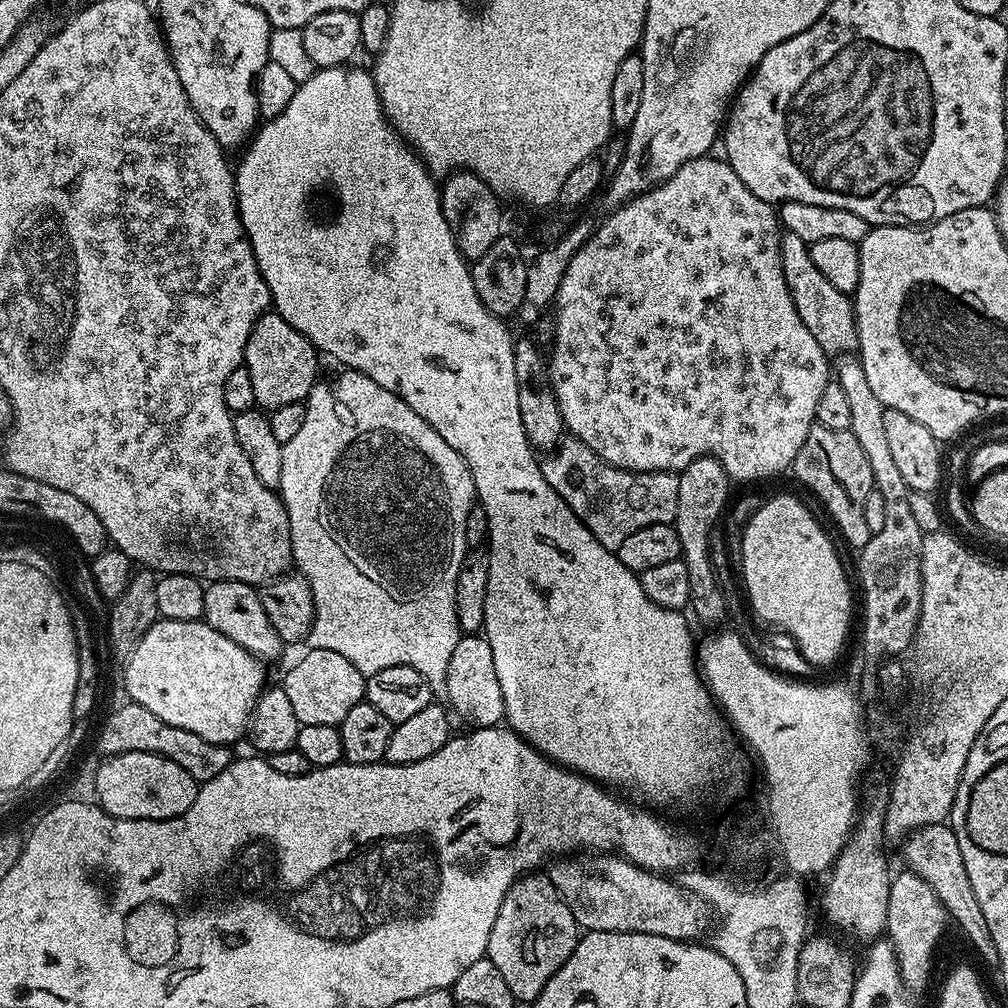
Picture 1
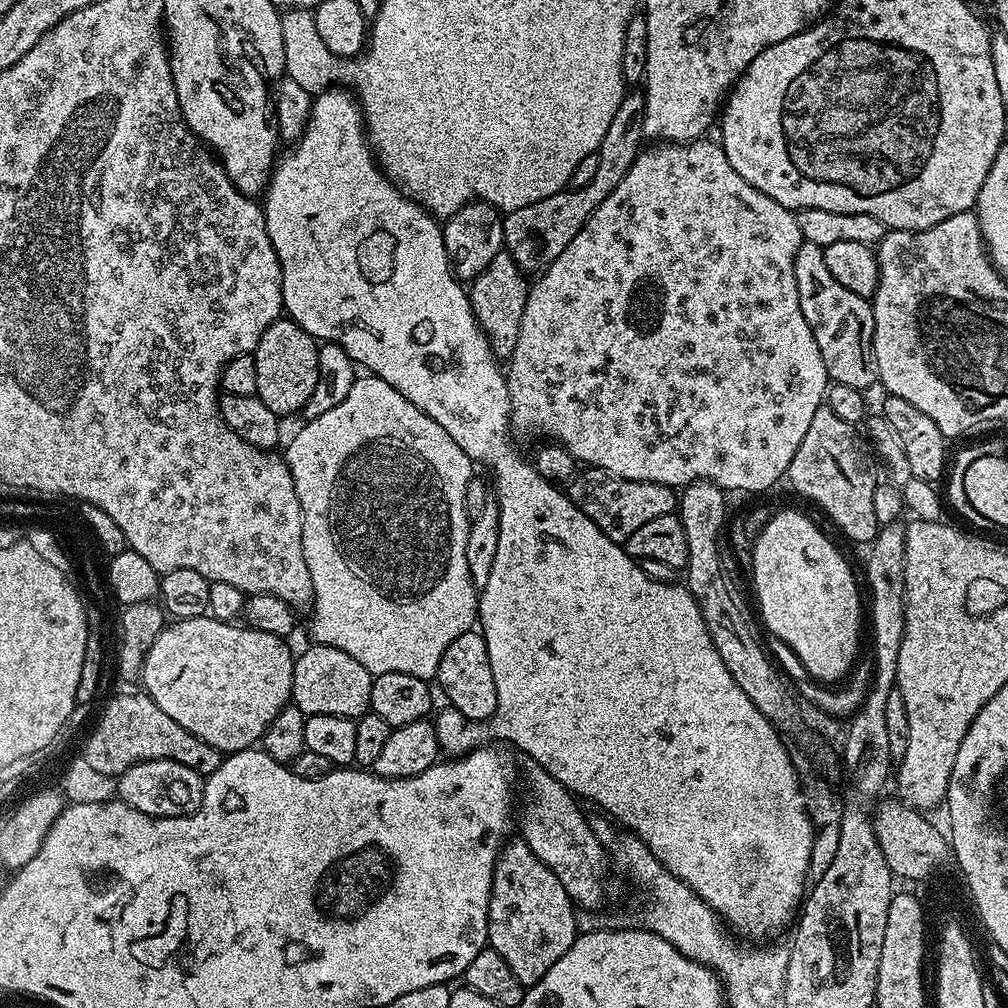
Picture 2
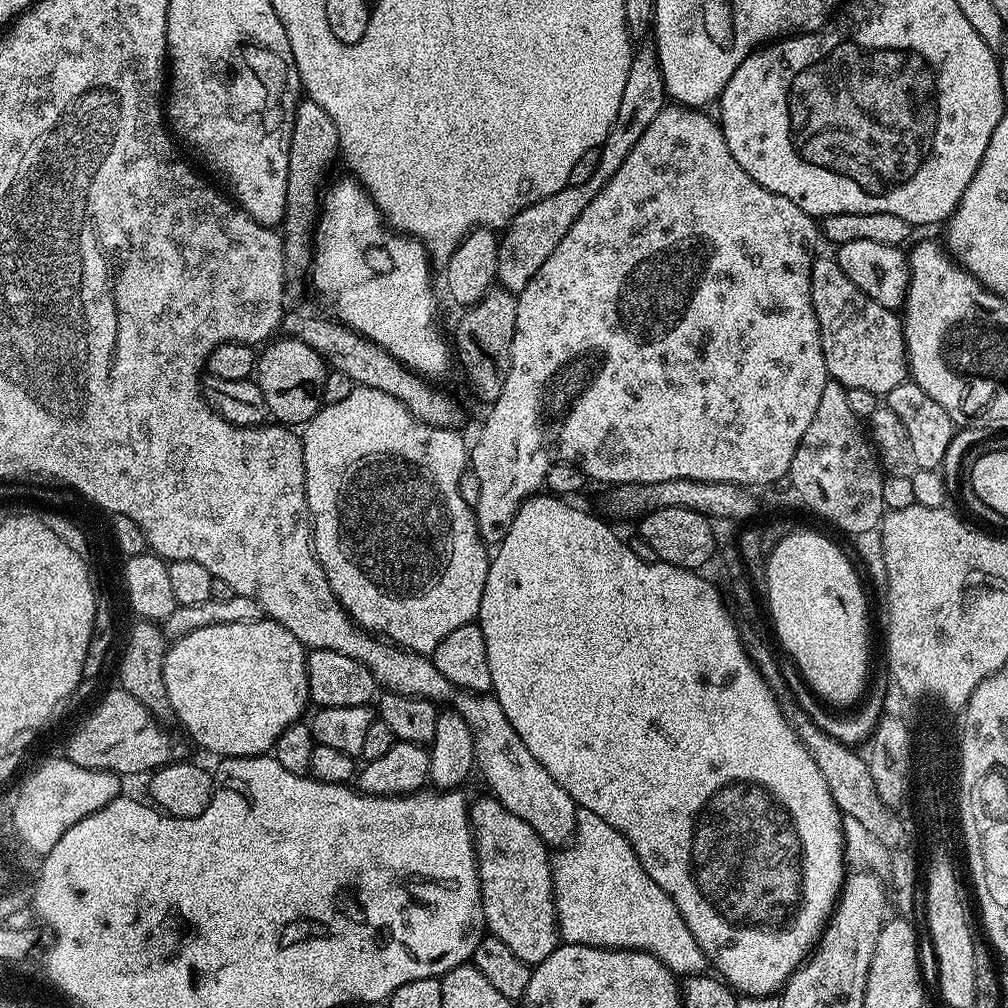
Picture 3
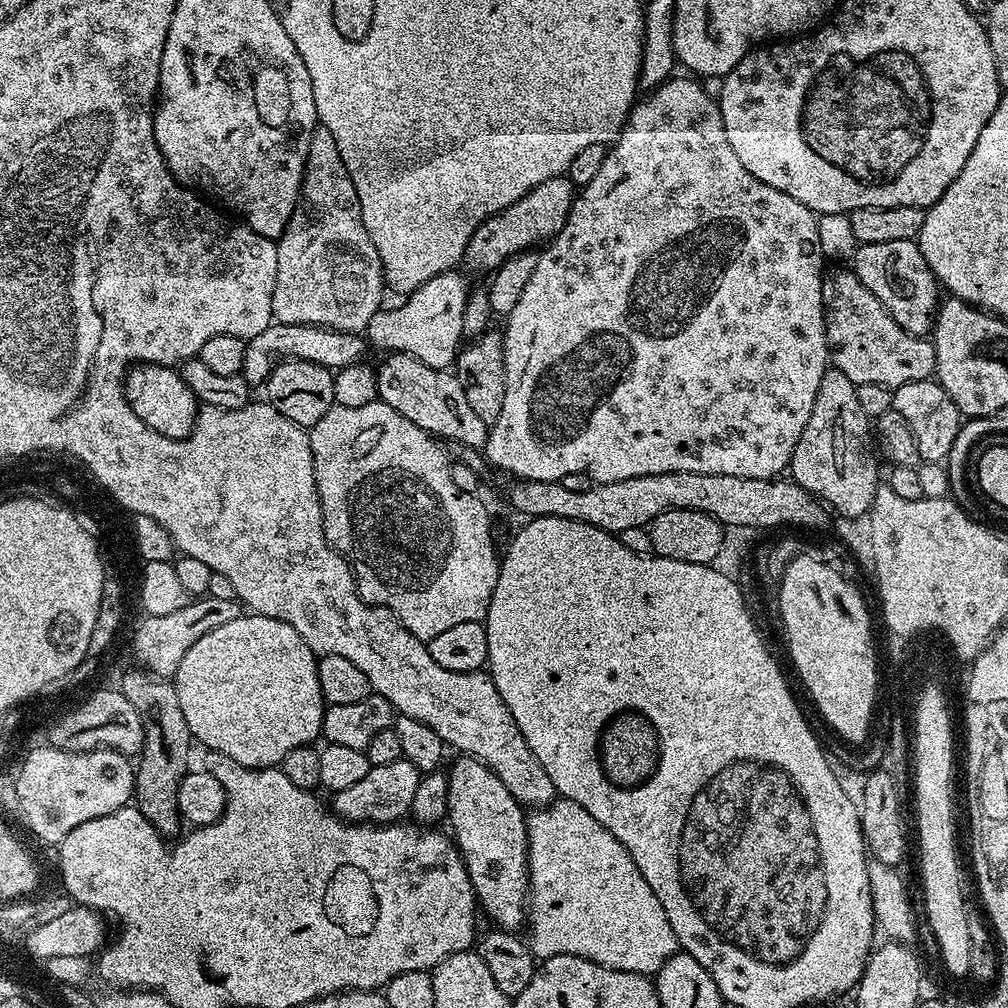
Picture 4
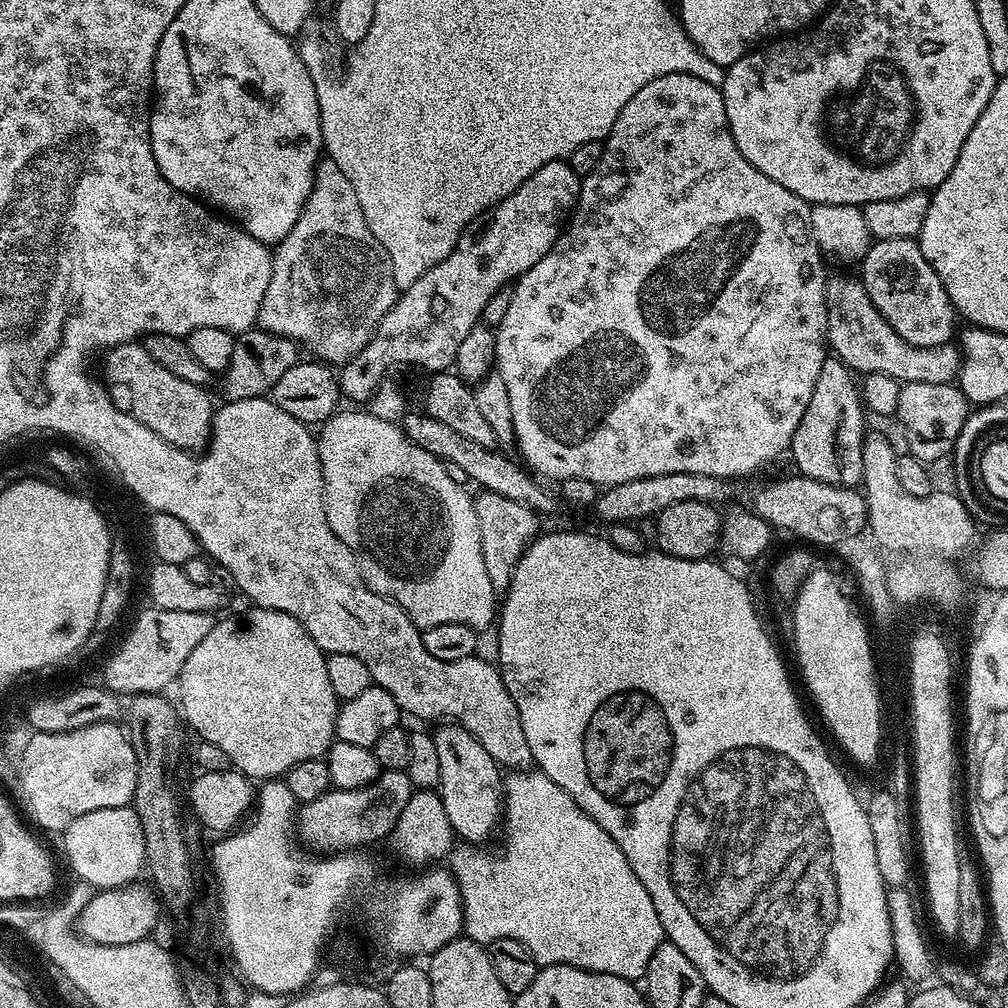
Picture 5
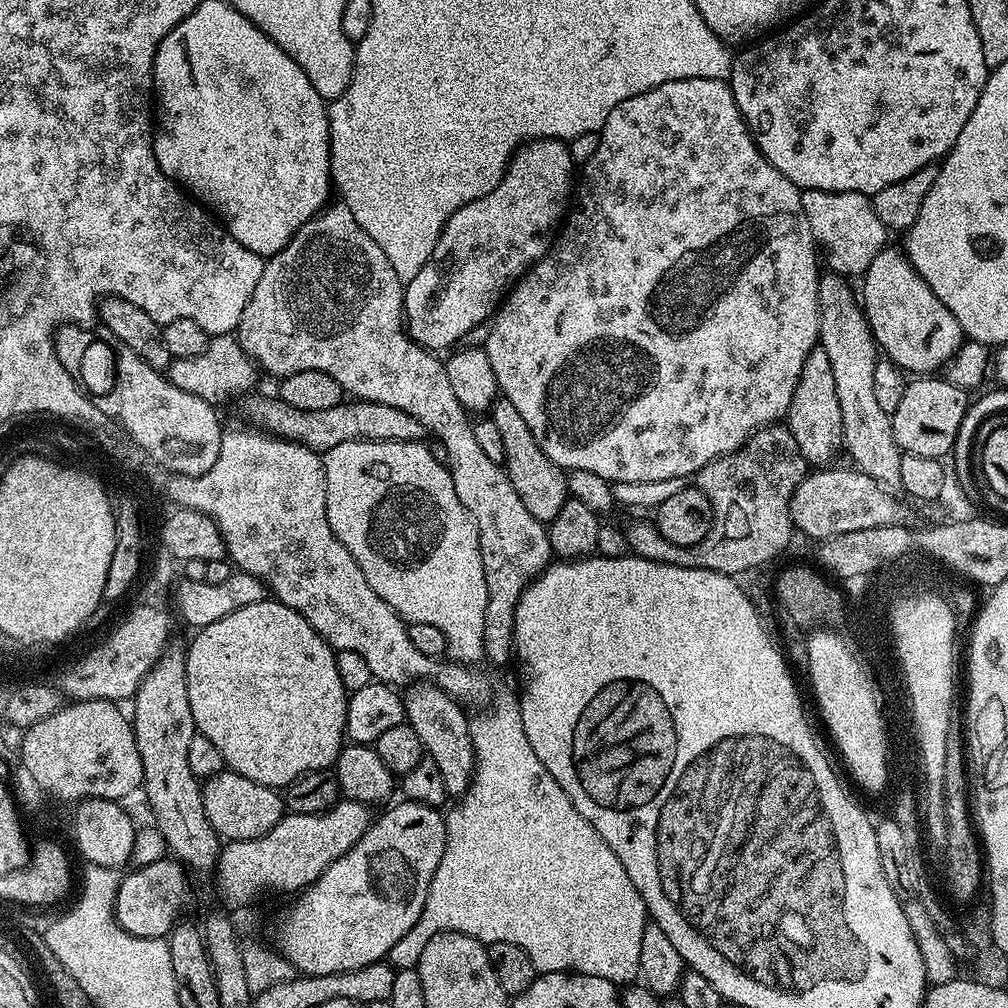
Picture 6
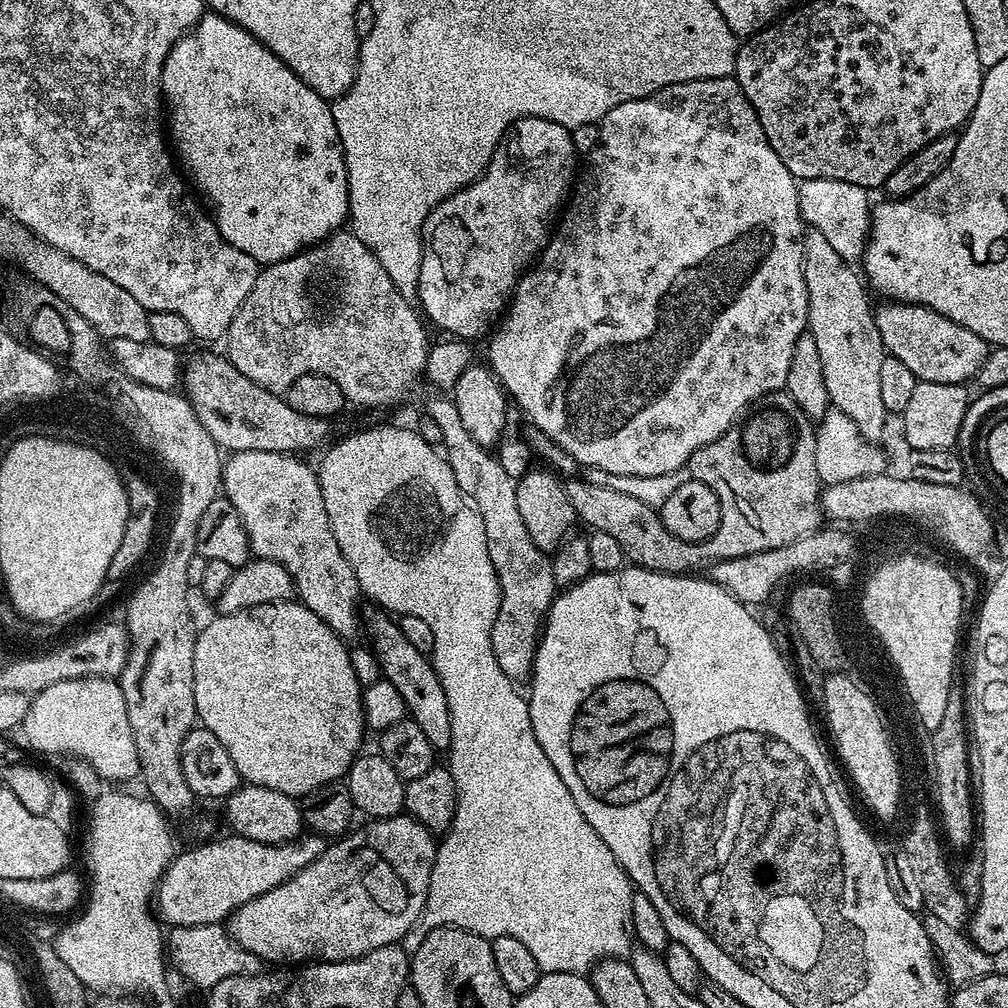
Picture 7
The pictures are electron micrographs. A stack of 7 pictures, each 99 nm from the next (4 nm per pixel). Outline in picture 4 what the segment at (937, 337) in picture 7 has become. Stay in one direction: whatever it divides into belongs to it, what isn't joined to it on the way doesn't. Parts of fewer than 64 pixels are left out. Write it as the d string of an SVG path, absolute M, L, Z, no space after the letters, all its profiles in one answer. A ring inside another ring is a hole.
M916 240L861 244L850 260L851 271L886 306L886 310L912 336L927 337L933 331L938 307L942 302L941 285L930 270Z

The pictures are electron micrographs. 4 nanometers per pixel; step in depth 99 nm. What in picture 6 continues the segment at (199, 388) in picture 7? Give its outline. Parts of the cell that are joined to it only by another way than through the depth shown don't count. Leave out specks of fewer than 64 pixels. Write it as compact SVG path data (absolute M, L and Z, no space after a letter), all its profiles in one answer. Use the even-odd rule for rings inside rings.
M268 396L247 397L244 404L244 416L251 427L267 432L269 436L281 436L284 440L293 440L295 444L305 444L315 452L329 452L334 446L342 446L342 442L354 440L397 440L398 442L420 442L425 439L426 431L422 422L414 418L406 410L398 410L398 406L386 406L382 402L353 399L341 402L338 406L330 406L330 410L298 410L285 400Z

